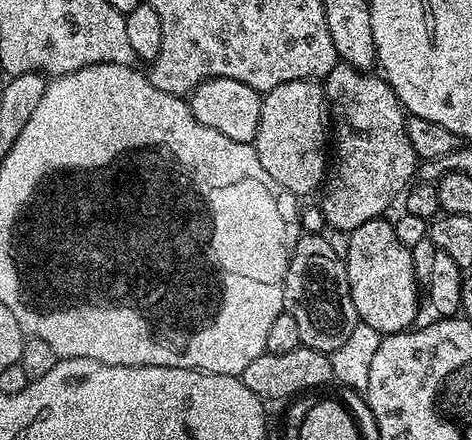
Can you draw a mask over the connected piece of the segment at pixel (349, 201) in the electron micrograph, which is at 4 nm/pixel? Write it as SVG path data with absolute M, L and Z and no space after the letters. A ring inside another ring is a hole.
M338 63L323 79L326 102L331 105L331 164L323 182L321 213L333 229L342 229L345 235L363 227L376 217L385 217L393 200L400 198L409 188L419 169L419 158L405 130L406 111L399 103L395 91L384 76L366 71L355 65Z

